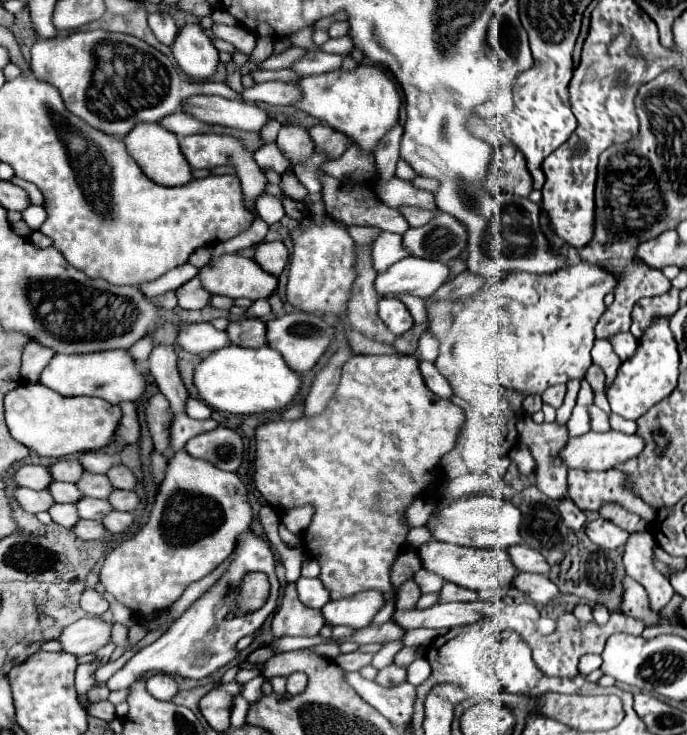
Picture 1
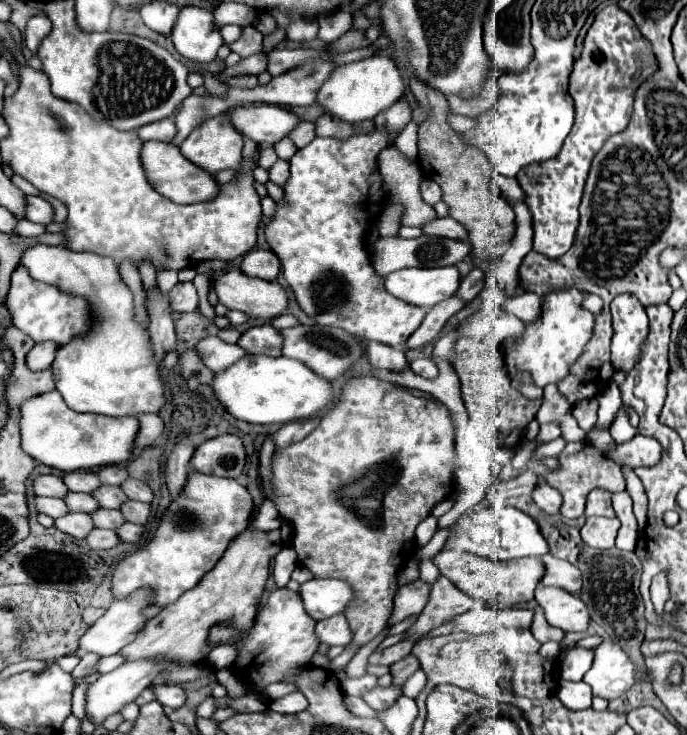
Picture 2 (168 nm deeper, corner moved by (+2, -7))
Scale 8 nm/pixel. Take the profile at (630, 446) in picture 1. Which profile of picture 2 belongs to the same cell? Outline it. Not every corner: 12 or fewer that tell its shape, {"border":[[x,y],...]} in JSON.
{"border":[[637,434],[609,458],[633,468],[655,466],[661,444]]}

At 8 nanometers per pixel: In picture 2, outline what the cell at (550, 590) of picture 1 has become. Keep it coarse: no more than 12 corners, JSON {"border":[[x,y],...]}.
{"border":[[537,588],[549,624],[587,632],[591,618],[579,596]]}

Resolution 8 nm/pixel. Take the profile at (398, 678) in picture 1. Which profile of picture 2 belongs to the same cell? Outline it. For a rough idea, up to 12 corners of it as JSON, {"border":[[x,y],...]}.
{"border":[[377,686],[363,696],[373,710],[393,706],[401,690]]}

